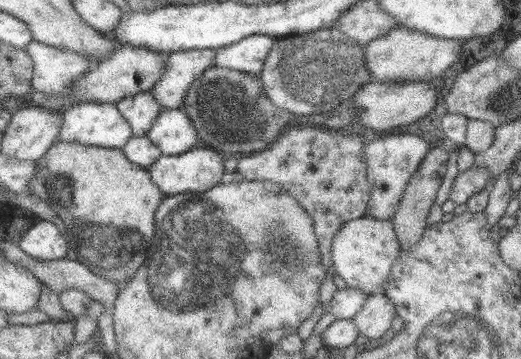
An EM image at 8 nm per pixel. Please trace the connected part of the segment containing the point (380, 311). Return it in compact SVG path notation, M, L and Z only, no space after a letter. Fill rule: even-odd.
M380 291L369 295L351 320L359 336L365 336L370 341L379 341L389 335L389 327L395 316L391 300Z

